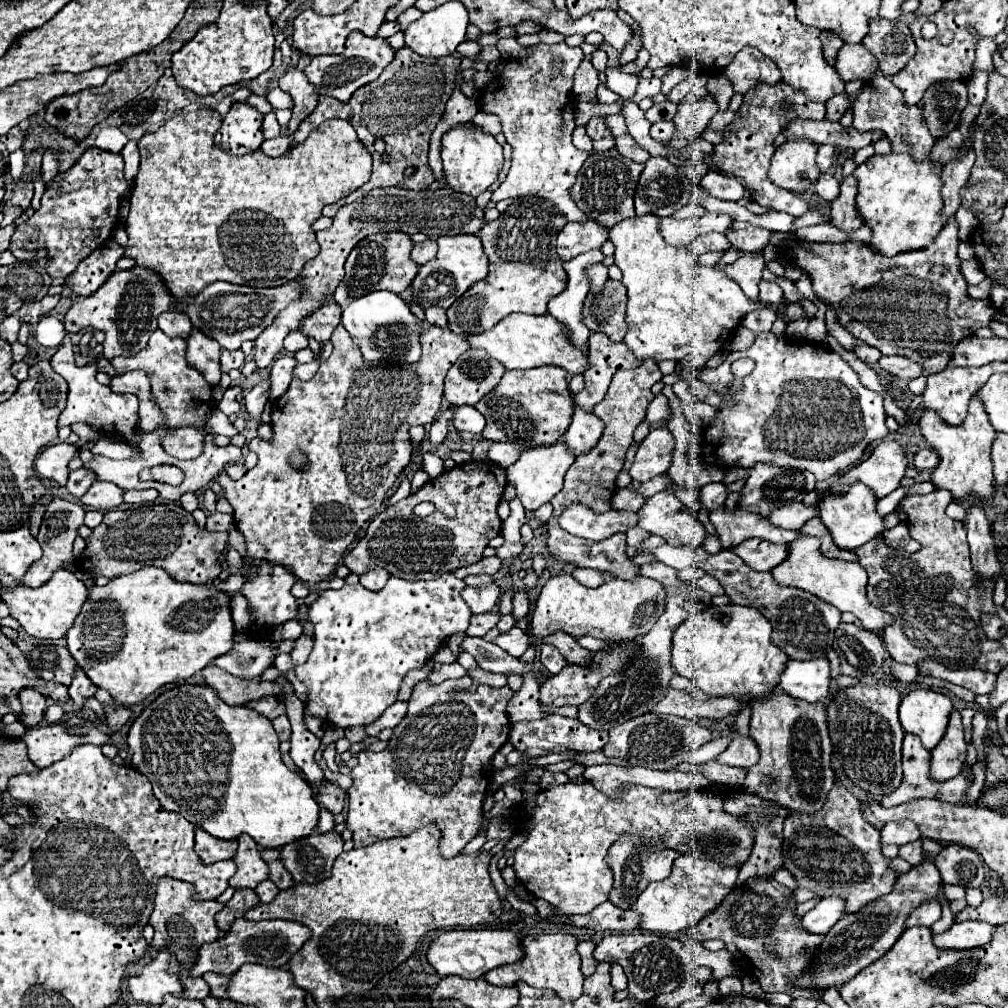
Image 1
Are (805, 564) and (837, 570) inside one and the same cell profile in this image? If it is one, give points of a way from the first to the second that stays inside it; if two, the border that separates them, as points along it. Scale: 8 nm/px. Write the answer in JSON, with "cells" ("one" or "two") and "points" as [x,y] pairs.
{"cells":"one","points":[[821,569]]}

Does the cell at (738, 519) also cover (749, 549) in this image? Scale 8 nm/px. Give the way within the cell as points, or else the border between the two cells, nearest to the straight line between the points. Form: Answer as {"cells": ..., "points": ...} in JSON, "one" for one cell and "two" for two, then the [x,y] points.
{"cells":"two","points":[[732,549],[734,548],[734,546],[737,546],[738,544],[741,544],[744,540],[750,538],[763,538],[776,544],[789,545]]}

